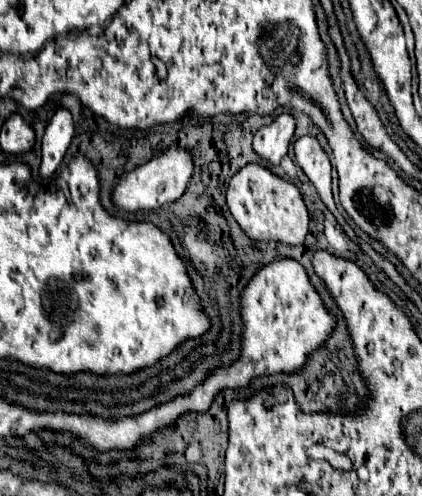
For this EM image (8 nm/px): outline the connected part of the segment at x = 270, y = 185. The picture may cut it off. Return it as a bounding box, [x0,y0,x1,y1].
[225,164,309,246]

